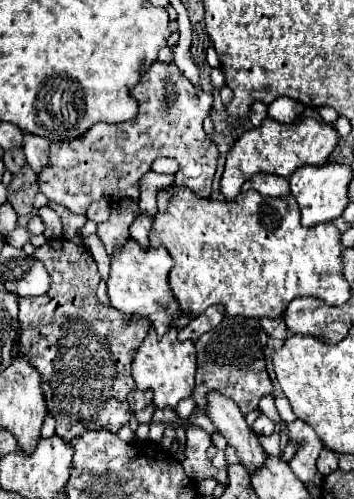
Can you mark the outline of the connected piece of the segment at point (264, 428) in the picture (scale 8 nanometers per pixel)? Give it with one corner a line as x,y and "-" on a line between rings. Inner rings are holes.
259,414
259,418
253,422
253,432
257,432
257,434
265,434
265,436
271,436
273,434
273,430
275,430
275,424
273,424
273,420
271,418
267,418
265,414

